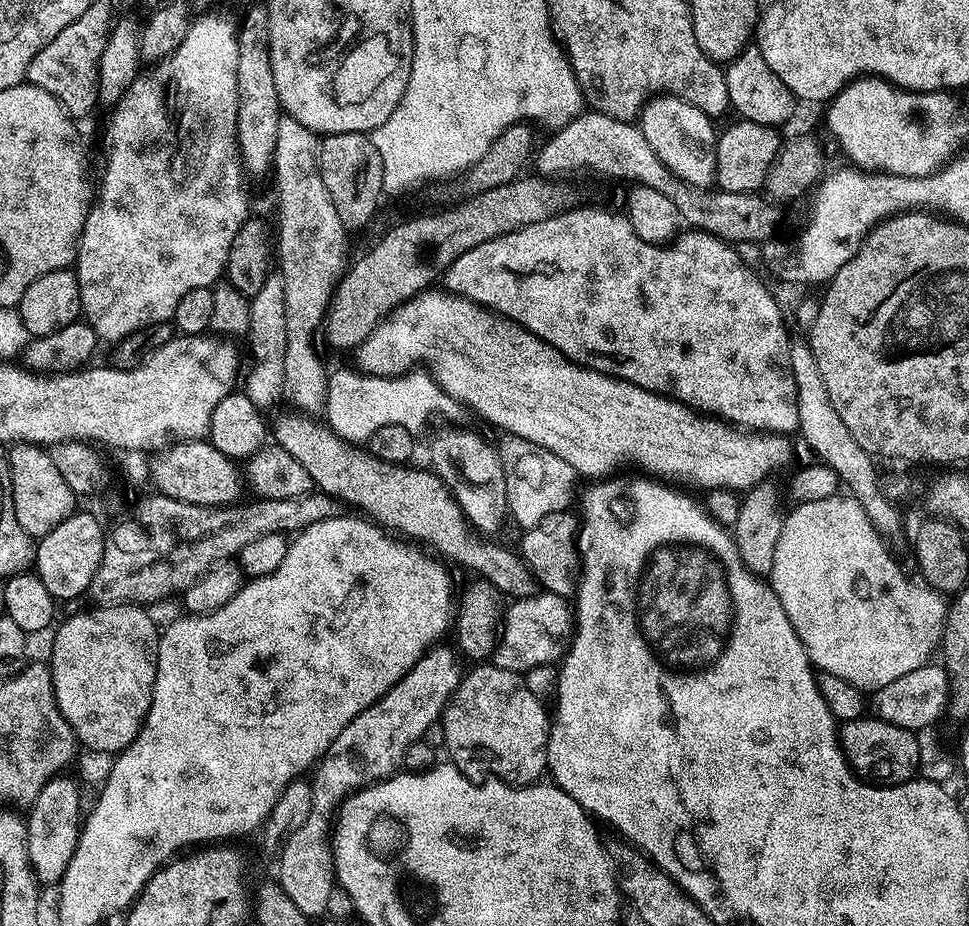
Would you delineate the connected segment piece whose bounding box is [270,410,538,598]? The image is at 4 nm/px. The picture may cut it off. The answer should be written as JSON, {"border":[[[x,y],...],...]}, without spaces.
{"border":[[[291,410],[284,412],[276,420],[276,425],[271,425],[270,432],[276,440],[275,445],[280,447],[292,458],[297,459],[306,472],[310,474],[313,485],[328,496],[333,496],[341,503],[348,503],[359,510],[365,517],[368,517],[375,525],[388,532],[396,530],[398,533],[406,536],[405,539],[418,540],[432,549],[435,555],[444,559],[447,563],[454,562],[464,568],[474,572],[477,577],[490,581],[501,595],[508,598],[519,598],[521,596],[535,596],[538,591],[536,580],[532,577],[532,572],[524,565],[515,551],[504,548],[498,544],[488,542],[481,533],[465,518],[465,514],[456,500],[452,496],[447,486],[442,482],[439,476],[429,470],[420,470],[412,468],[413,466],[403,463],[394,463],[384,461],[373,453],[354,443],[344,440],[334,429],[329,428],[327,423],[320,424],[315,419],[315,415],[309,414],[303,410]]]}

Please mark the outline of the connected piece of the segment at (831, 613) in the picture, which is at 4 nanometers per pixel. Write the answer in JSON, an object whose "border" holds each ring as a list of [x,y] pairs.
{"border":[[[837,494],[830,498],[822,498],[818,502],[796,504],[793,509],[793,512],[791,509],[784,517],[782,534],[778,537],[778,547],[774,549],[774,566],[770,583],[774,594],[778,594],[778,602],[782,602],[782,610],[786,610],[786,618],[790,618],[790,626],[794,626],[794,630],[800,641],[804,643],[806,654],[812,659],[813,665],[821,673],[836,675],[865,693],[875,694],[880,688],[888,686],[890,682],[897,681],[902,675],[909,674],[912,670],[917,670],[929,663],[937,655],[940,639],[944,636],[944,619],[948,613],[945,597],[919,579],[916,579],[917,581],[911,580],[900,569],[899,562],[892,557],[891,550],[884,545],[885,537],[872,524],[866,510],[862,510],[860,503],[853,500],[851,495]]]}

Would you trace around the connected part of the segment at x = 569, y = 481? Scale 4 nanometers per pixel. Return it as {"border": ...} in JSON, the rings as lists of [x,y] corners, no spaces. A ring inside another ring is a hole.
{"border":[[[505,435],[502,439],[498,451],[505,475],[508,511],[513,522],[515,520],[521,529],[527,530],[550,514],[567,511],[574,480],[578,478],[570,464],[558,458],[553,451],[524,438]]]}

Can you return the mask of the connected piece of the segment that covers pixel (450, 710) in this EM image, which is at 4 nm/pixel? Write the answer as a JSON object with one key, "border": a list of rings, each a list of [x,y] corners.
{"border":[[[484,662],[479,666],[481,668],[469,671],[461,680],[459,690],[444,710],[444,748],[452,755],[449,756],[451,763],[461,772],[475,774],[480,778],[503,780],[513,786],[537,783],[543,777],[540,775],[545,775],[548,766],[549,709],[544,709],[544,700],[531,692],[521,673],[499,668],[491,662]]]}

